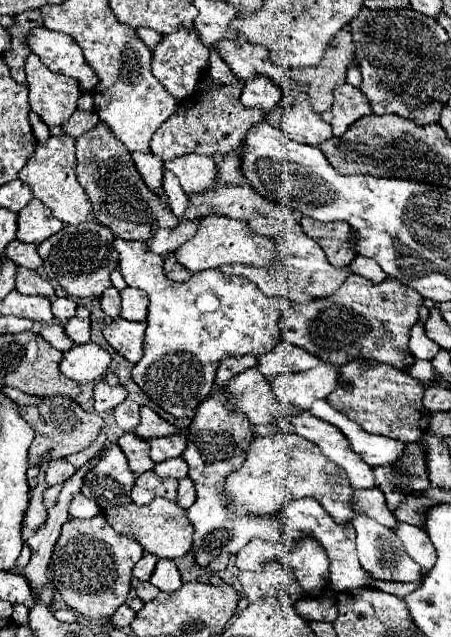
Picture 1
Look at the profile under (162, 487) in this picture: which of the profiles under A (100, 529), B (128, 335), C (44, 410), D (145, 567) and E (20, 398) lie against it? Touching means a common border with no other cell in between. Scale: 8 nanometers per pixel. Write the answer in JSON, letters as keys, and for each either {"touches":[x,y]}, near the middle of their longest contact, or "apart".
{"A":"apart","B":"apart","C":"apart","D":"apart","E":"apart"}

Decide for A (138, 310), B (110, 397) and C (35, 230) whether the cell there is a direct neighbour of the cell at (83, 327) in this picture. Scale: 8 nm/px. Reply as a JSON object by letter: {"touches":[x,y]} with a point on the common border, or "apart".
{"A":"apart","B":"apart","C":"apart"}

